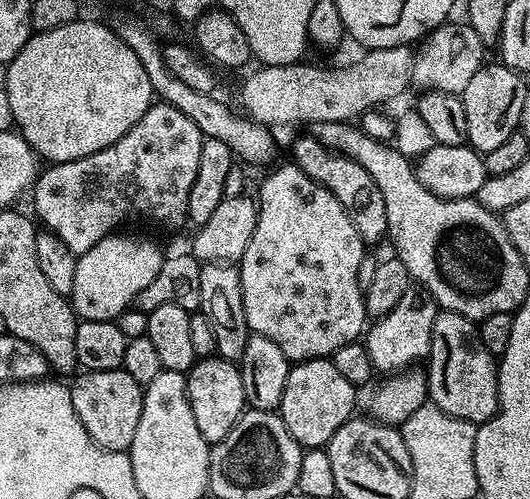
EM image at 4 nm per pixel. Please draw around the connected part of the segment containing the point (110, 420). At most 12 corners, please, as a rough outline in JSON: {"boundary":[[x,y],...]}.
{"boundary":[[124,369],[87,370],[72,408],[106,450],[129,451],[144,387]]}

